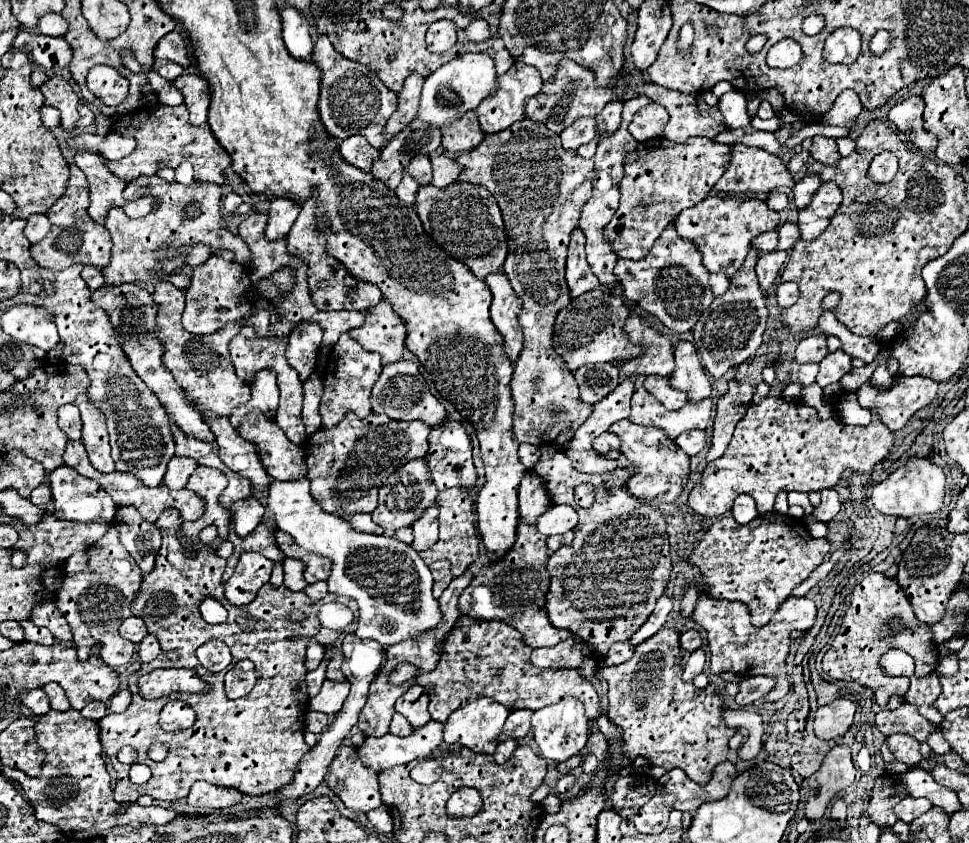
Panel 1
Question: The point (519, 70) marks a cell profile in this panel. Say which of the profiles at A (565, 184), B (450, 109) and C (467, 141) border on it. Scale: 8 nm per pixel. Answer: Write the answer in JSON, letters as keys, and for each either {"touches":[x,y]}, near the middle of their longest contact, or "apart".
{"A":{"touches":[506,128]},"B":{"touches":[489,94]},"C":{"touches":[479,122]}}

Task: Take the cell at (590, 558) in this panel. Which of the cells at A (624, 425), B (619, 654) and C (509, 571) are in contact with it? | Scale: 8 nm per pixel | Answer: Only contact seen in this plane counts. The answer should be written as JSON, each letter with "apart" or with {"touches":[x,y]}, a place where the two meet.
{"A":{"touches":[630,493]},"B":{"touches":[610,647]},"C":{"touches":[546,607]}}

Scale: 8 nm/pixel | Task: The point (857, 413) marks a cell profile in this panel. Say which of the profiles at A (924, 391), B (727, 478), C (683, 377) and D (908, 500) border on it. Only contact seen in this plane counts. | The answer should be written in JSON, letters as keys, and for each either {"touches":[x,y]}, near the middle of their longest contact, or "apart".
{"A":{"touches":[860,403]},"B":{"touches":[853,424]},"C":"apart","D":"apart"}

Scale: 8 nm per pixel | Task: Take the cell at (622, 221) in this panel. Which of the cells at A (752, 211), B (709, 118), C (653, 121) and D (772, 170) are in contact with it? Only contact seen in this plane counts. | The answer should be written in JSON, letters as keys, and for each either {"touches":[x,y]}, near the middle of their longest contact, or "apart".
{"A":{"touches":[688,207]},"B":{"touches":[687,138]},"C":{"touches":[651,139]},"D":{"touches":[724,169]}}

